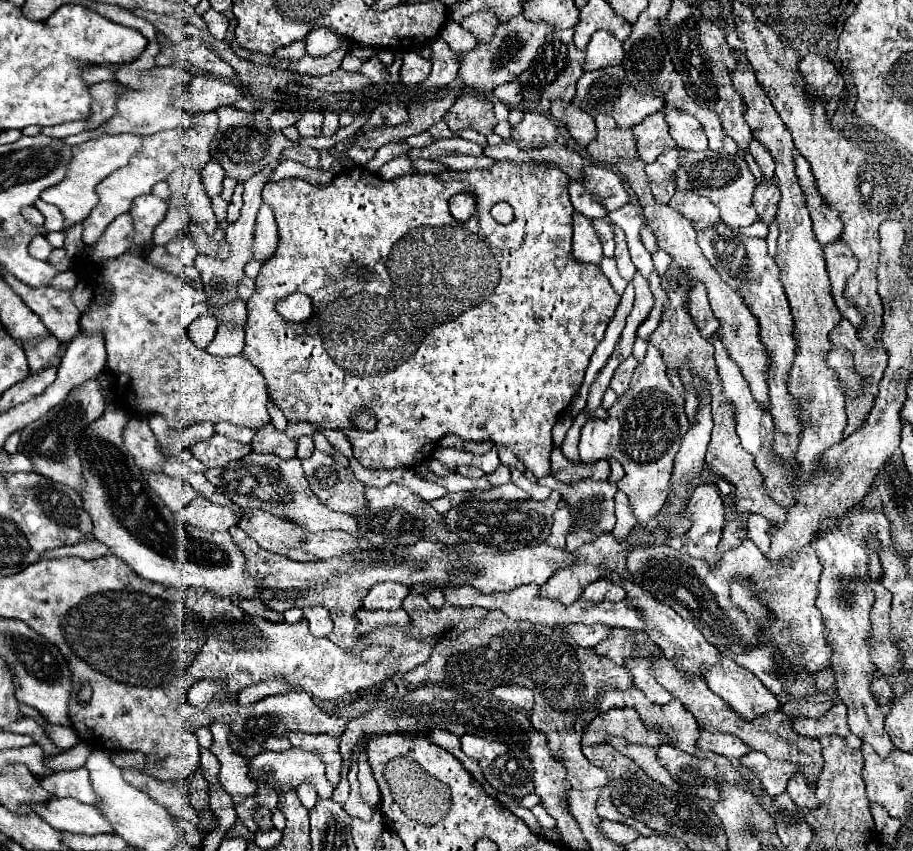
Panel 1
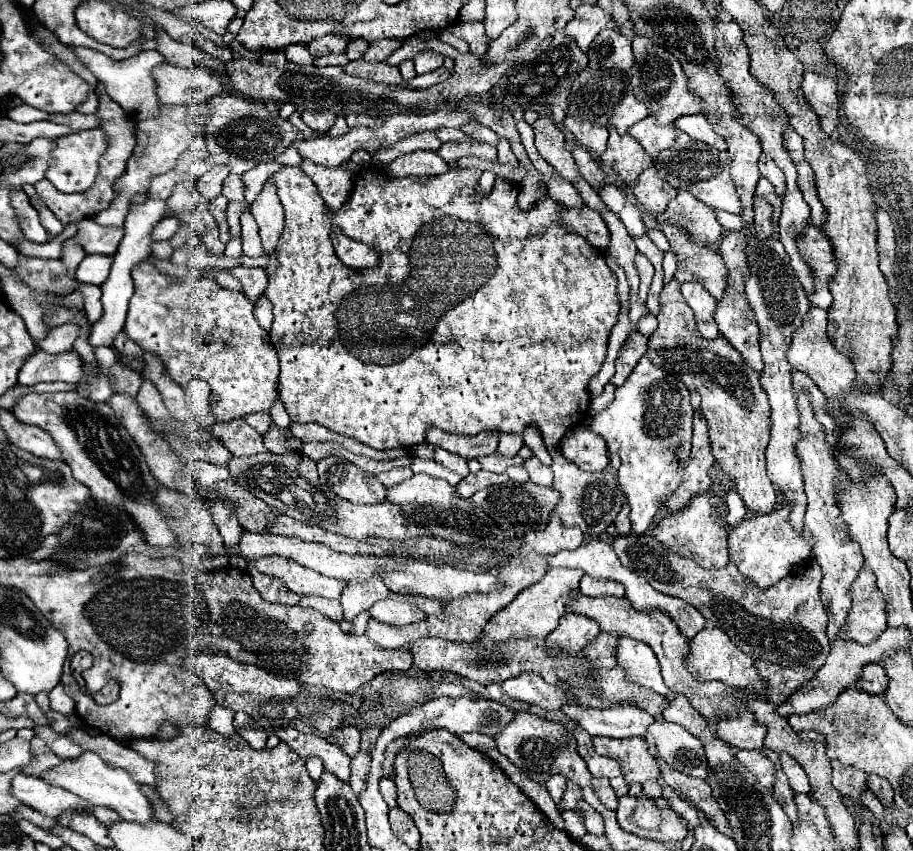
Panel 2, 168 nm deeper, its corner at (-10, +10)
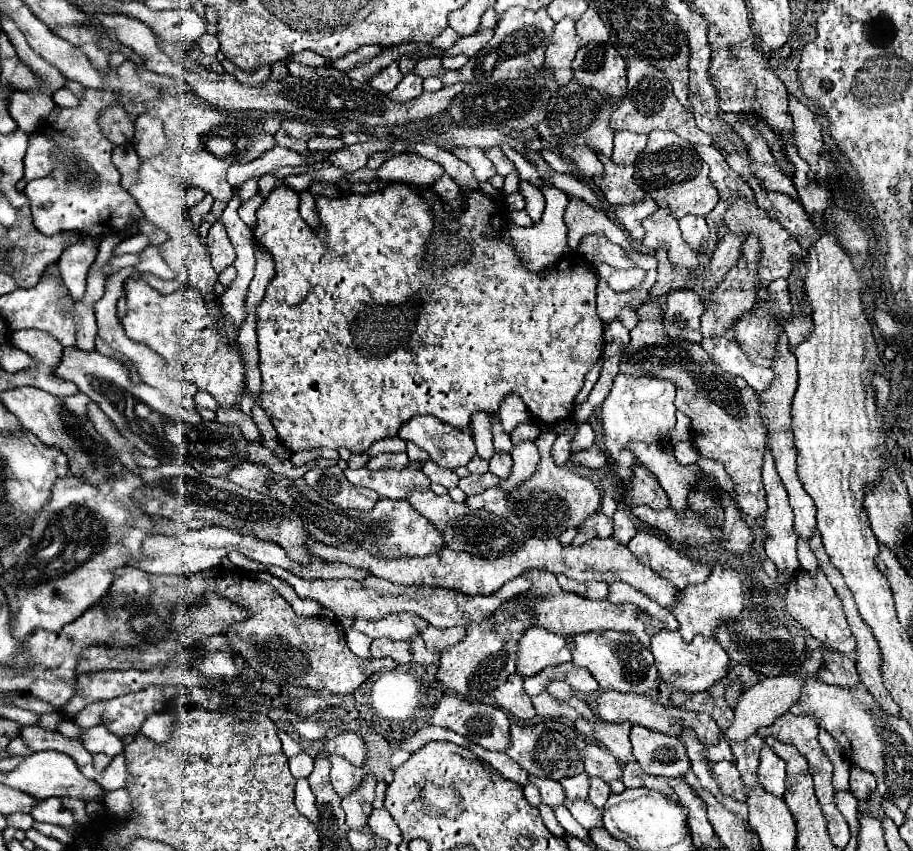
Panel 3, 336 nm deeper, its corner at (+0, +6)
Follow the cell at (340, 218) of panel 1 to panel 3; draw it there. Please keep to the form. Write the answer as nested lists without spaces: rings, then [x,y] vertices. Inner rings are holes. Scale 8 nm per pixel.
[[[387,184],[383,190],[371,194],[343,194],[339,198],[315,196],[317,210],[323,222],[319,234],[315,234],[307,222],[299,214],[299,194],[287,186],[277,186],[265,198],[263,206],[257,210],[257,228],[253,236],[259,246],[271,252],[275,258],[275,278],[267,286],[265,298],[257,308],[257,336],[259,336],[259,368],[263,374],[261,398],[259,404],[267,410],[277,430],[277,436],[285,448],[291,452],[313,450],[313,448],[349,448],[355,454],[367,452],[377,440],[395,438],[399,428],[417,414],[431,414],[441,422],[455,426],[457,430],[467,430],[471,426],[471,418],[477,412],[497,414],[499,404],[507,394],[517,394],[525,406],[529,408],[533,420],[543,426],[553,426],[555,422],[563,422],[571,418],[575,412],[575,396],[583,386],[585,374],[593,368],[593,364],[601,358],[603,352],[603,322],[595,312],[595,296],[597,296],[597,272],[593,266],[579,254],[569,252],[549,270],[539,272],[525,266],[525,262],[517,256],[515,248],[501,240],[501,232],[507,220],[507,206],[483,194],[481,190],[461,188],[461,200],[457,208],[449,208],[445,202],[445,210],[449,210],[451,226],[455,226],[455,234],[471,246],[471,258],[463,258],[463,262],[455,262],[455,266],[431,266],[427,258],[427,242],[431,242],[431,234],[435,234],[435,212],[433,200],[425,198],[417,188],[407,184]]]

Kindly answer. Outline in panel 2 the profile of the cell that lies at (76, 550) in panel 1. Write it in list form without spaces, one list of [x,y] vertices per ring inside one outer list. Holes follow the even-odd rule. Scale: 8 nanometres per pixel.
[[[49,535],[40,546],[29,554],[29,557],[35,561],[48,558],[59,547],[59,537],[57,535]]]

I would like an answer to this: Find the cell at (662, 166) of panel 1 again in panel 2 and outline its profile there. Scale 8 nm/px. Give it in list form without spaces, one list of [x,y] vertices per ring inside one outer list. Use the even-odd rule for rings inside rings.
[[[651,166],[637,178],[637,184],[633,186],[633,196],[639,204],[643,204],[647,214],[657,218],[665,212],[667,204],[677,196],[677,190],[673,190],[667,182],[657,178],[657,170],[655,166]]]

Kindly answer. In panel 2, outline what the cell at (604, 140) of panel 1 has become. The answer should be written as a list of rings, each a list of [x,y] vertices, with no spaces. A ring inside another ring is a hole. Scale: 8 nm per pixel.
[[[609,128],[607,150],[601,154],[601,160],[607,168],[619,174],[623,184],[631,184],[653,162],[653,158],[641,150],[637,140],[629,138],[629,134],[619,136],[613,128]]]

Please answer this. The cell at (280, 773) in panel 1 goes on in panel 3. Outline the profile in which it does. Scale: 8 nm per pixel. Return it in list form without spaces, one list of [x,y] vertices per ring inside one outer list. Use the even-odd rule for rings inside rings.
[[[321,750],[319,754],[329,758],[329,762],[331,762],[331,784],[333,784],[335,792],[339,792],[341,798],[347,796],[351,790],[355,790],[361,784],[363,770],[359,766],[353,766],[349,760],[345,760],[337,754],[329,754],[325,750]]]

